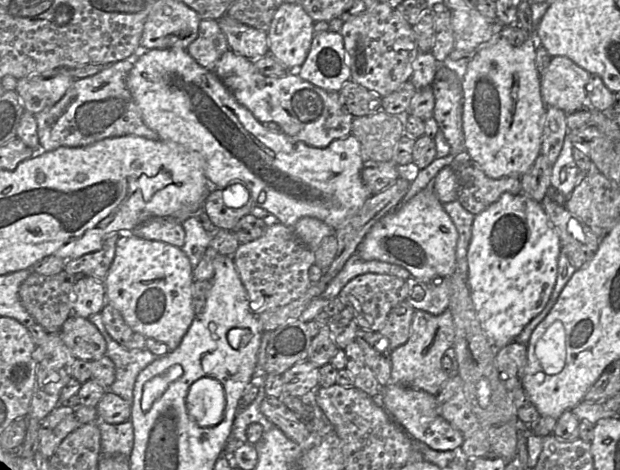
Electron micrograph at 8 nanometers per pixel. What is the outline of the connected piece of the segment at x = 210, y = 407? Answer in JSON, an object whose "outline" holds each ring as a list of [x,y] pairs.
{"outline":[[[199,378],[189,387],[186,405],[190,418],[199,427],[217,425],[225,407],[222,385],[213,378]]]}

